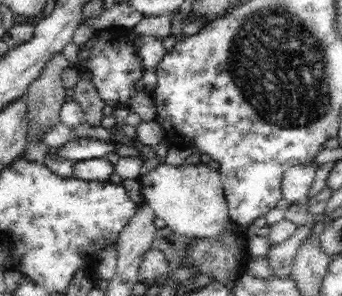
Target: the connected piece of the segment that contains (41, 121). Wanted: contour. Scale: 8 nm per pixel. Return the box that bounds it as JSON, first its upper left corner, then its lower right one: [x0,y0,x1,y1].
[22,52,70,163]

